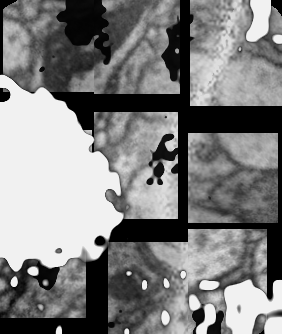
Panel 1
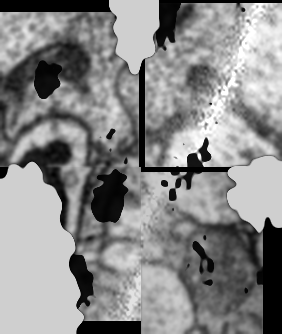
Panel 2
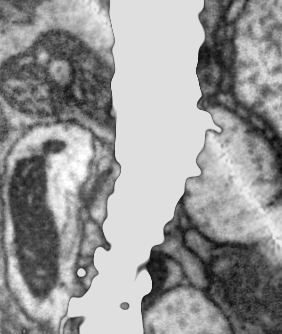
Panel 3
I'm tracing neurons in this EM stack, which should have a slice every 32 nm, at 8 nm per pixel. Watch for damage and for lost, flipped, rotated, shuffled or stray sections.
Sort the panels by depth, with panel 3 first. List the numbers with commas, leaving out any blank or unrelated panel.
3, 2, 1

